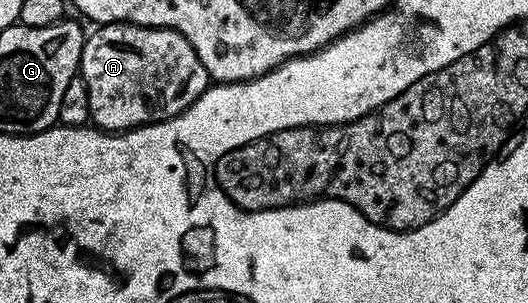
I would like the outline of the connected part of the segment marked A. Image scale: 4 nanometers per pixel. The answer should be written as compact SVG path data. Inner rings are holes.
M107 22L96 27L94 34L90 33L85 40L85 47L81 53L81 68L79 77L86 84L87 92L90 96L90 114L92 125L110 132L120 132L123 130L134 130L136 126L146 126L152 122L165 122L169 118L179 116L190 106L195 100L199 100L199 96L211 85L211 79L207 68L203 68L203 60L199 60L199 56L195 52L195 48L191 48L191 44L187 44L187 40L179 32L158 28L156 26L136 26L130 22Z

